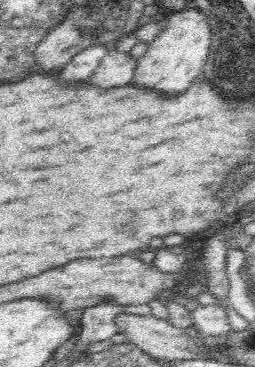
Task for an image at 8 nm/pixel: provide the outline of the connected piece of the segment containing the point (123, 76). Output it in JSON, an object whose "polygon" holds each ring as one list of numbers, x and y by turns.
{"polygon":[[109,47,106,56,100,61,98,68,91,74,85,84,100,88,116,88,130,85,134,76,137,61,126,52]]}

